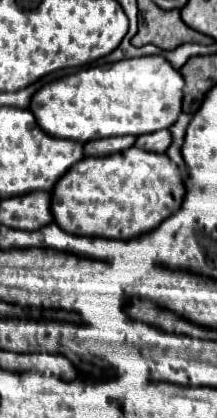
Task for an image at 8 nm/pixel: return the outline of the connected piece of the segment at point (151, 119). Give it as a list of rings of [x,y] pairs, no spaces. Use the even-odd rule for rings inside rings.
[[[162,56],[126,58],[46,84],[32,96],[28,110],[52,138],[88,142],[108,136],[140,136],[170,128],[176,122],[182,106],[182,86],[180,72]]]

